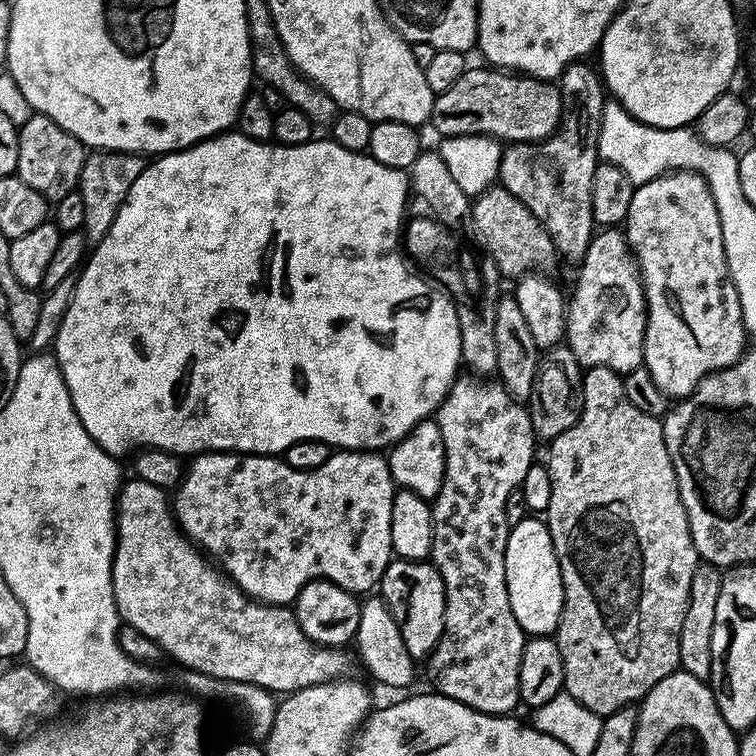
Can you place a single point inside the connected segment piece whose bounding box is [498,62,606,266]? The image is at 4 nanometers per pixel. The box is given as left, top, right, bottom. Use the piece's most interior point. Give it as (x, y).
(553, 178)

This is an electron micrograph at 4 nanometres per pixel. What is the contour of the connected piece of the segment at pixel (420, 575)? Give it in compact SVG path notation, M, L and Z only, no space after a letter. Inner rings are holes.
M393 558L380 579L378 596L390 610L394 622L398 622L398 630L402 630L402 642L406 642L406 650L410 650L412 659L427 661L442 638L446 618L444 579L436 565L428 560Z

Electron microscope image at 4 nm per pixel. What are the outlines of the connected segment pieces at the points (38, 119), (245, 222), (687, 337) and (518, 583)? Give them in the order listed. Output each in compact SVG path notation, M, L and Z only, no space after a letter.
M34 114L27 122L19 125L20 137L18 138L18 166L15 175L26 182L26 186L38 190L49 202L55 202L66 198L66 194L77 191L80 183L80 175L89 153L84 143L74 134L62 130L58 122L50 118Z
M238 130L222 132L219 136L212 136L208 140L182 149L181 152L165 152L163 156L155 157L149 164L152 164L149 168L148 165L141 167L138 178L134 186L130 186L110 230L102 238L102 242L94 245L86 263L79 269L76 276L76 289L72 292L72 301L62 318L62 326L58 330L54 345L54 355L60 364L62 378L70 390L70 402L74 402L74 410L82 426L86 426L86 434L90 434L90 438L94 438L94 442L98 442L102 450L106 450L111 456L117 458L124 458L128 451L131 453L133 450L145 448L174 452L181 458L191 458L202 452L239 452L270 456L282 454L287 448L294 446L294 442L317 440L333 450L380 452L391 449L393 444L409 436L423 420L429 419L435 413L458 378L456 367L460 368L462 364L458 308L439 288L429 283L423 275L413 271L402 251L402 229L406 224L404 207L407 204L409 207L410 204L410 176L405 169L382 166L382 162L378 162L374 157L364 152L346 150L346 146L338 146L331 138L324 138L324 140L313 138L302 146L286 146L275 142L255 140L249 136L243 136Z
M683 170L667 172L639 185L630 201L626 235L636 258L636 267L640 269L644 306L648 309L642 367L649 372L654 385L664 396L683 398L696 389L702 377L711 376L713 372L738 362L749 343L738 290L728 276L722 222L710 194L710 186L697 172Z
M528 514L522 522L509 527L504 565L506 590L510 594L510 610L514 610L518 626L522 626L522 630L529 637L552 636L562 614L564 587L558 558L554 554L554 542L543 519Z

